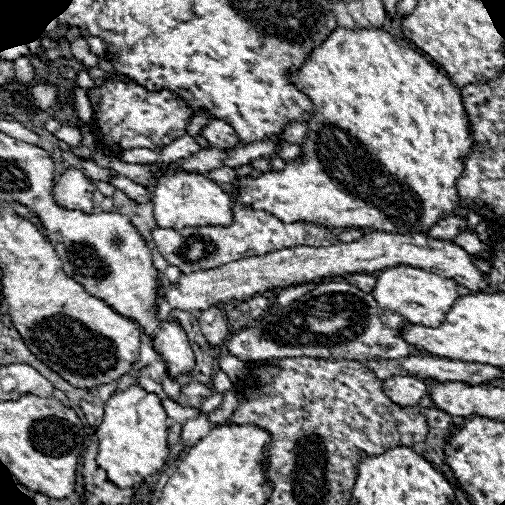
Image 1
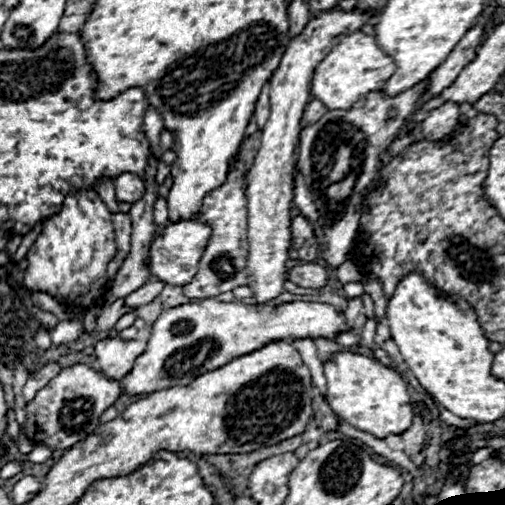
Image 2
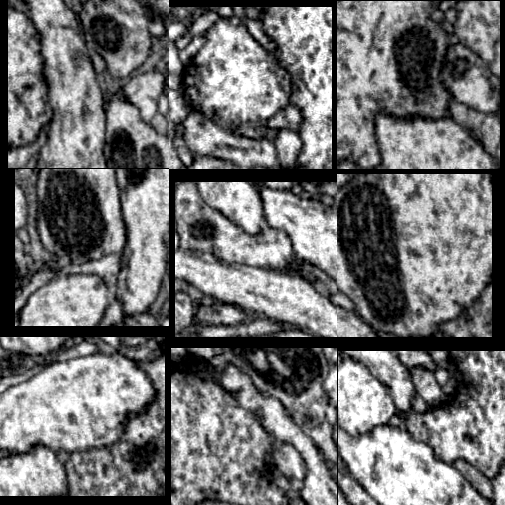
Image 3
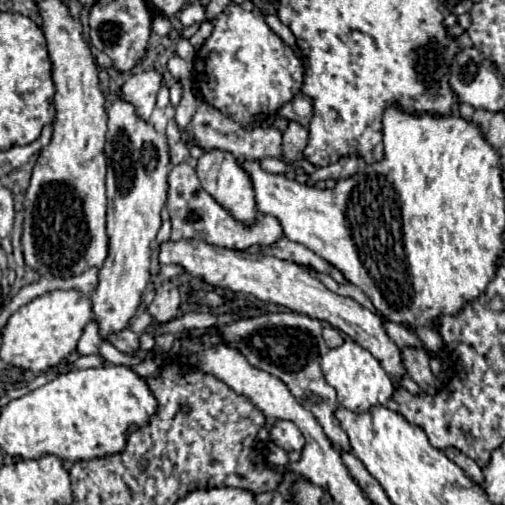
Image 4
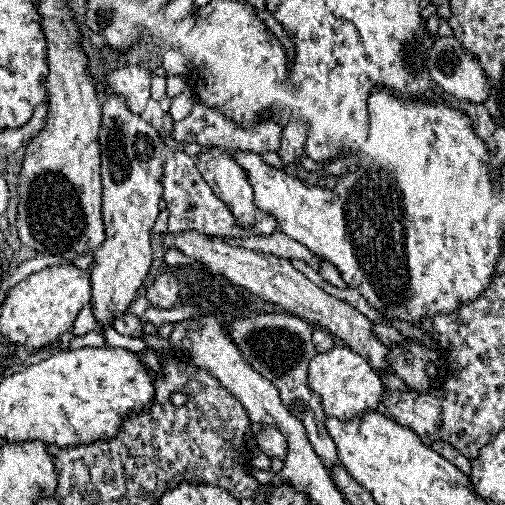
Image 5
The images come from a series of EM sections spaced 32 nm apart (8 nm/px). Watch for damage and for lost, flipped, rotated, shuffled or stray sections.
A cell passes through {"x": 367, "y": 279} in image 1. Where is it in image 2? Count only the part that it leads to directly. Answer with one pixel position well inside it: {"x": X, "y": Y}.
{"x": 313, "y": 111}

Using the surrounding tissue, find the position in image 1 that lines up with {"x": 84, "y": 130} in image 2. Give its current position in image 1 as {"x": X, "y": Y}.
{"x": 238, "y": 74}

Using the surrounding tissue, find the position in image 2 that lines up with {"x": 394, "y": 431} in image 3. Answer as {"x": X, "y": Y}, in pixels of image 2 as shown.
{"x": 381, "y": 28}

